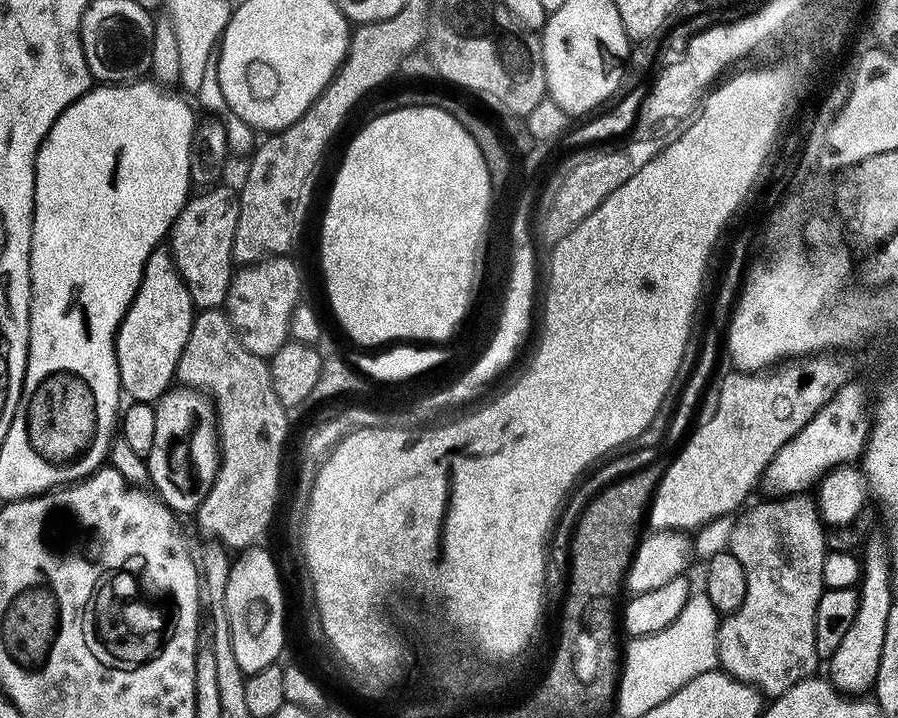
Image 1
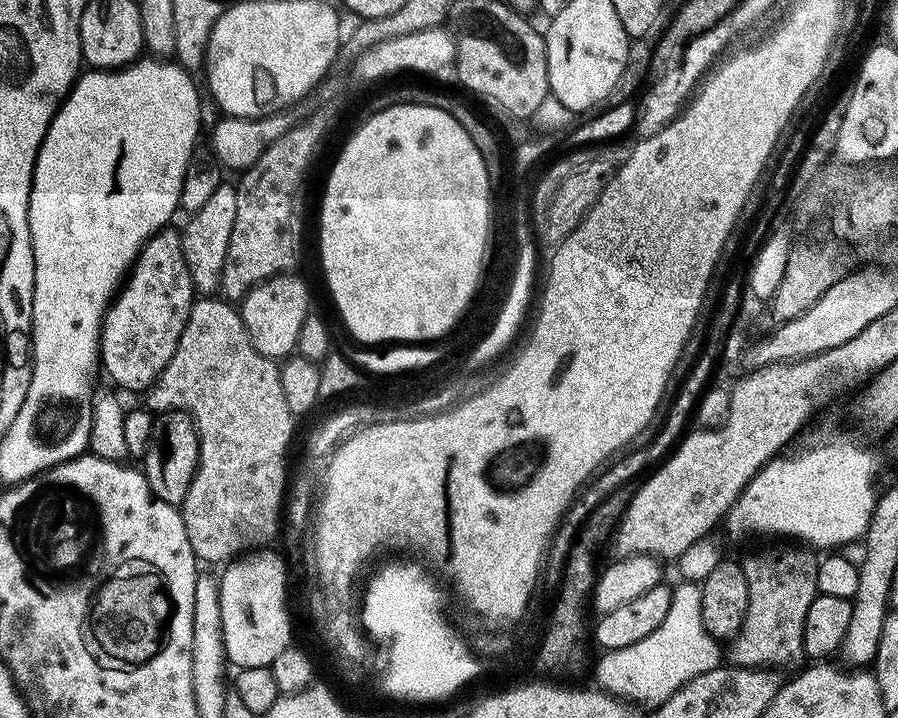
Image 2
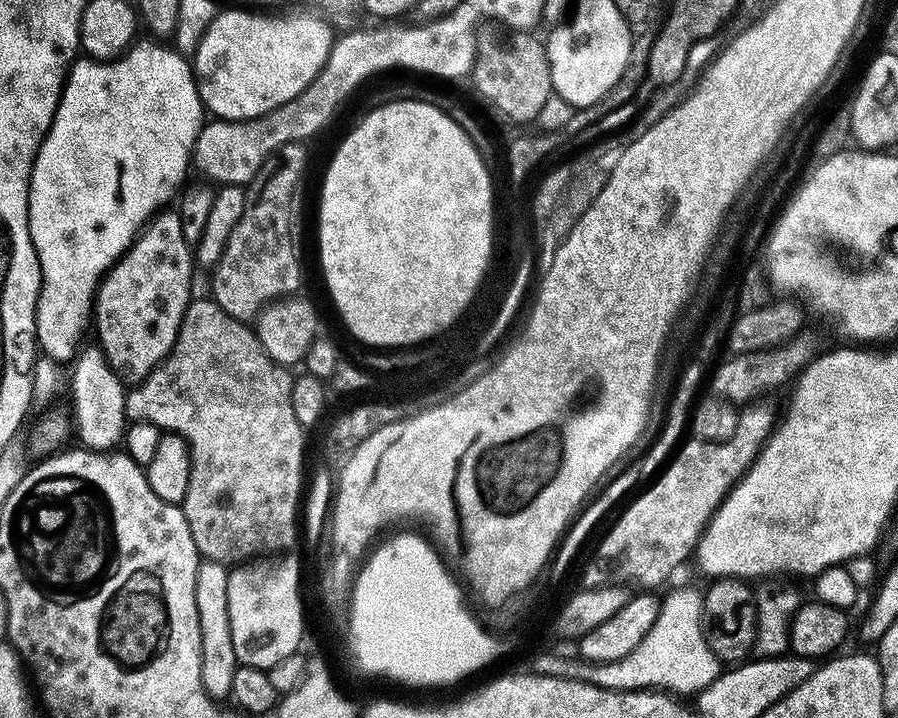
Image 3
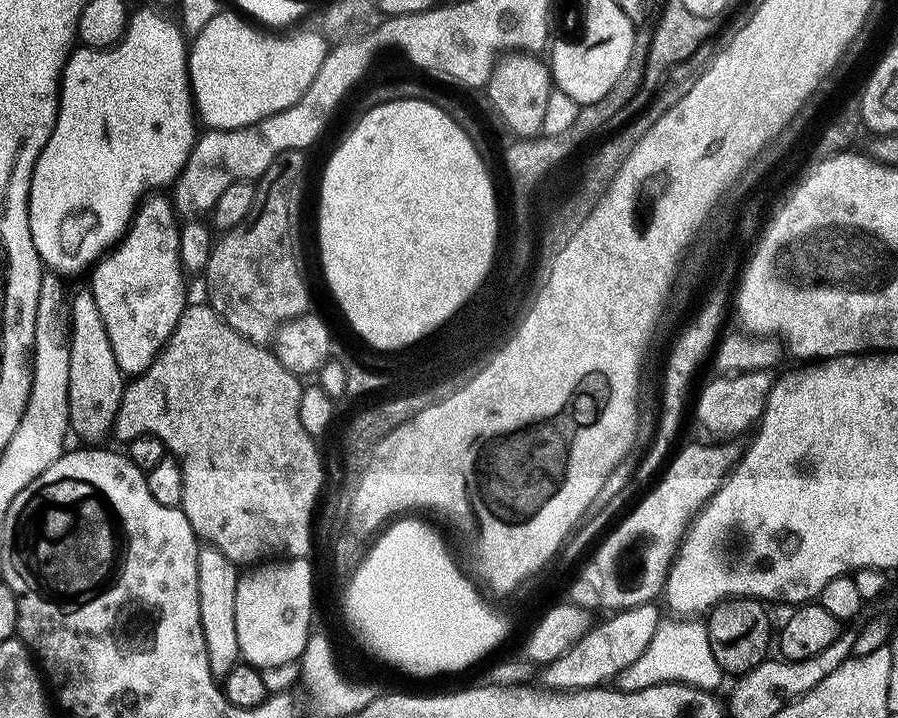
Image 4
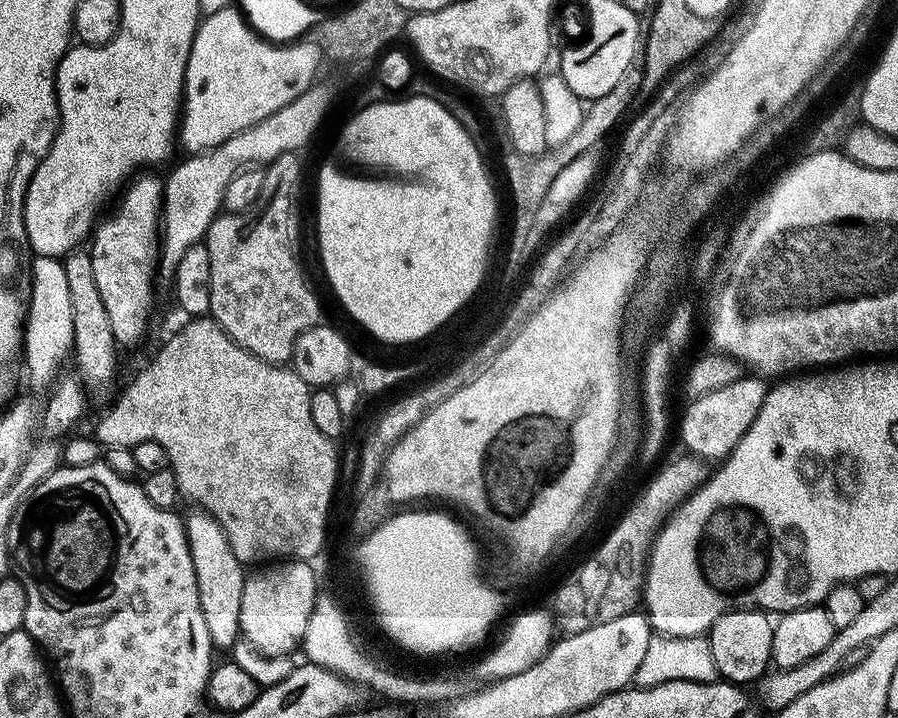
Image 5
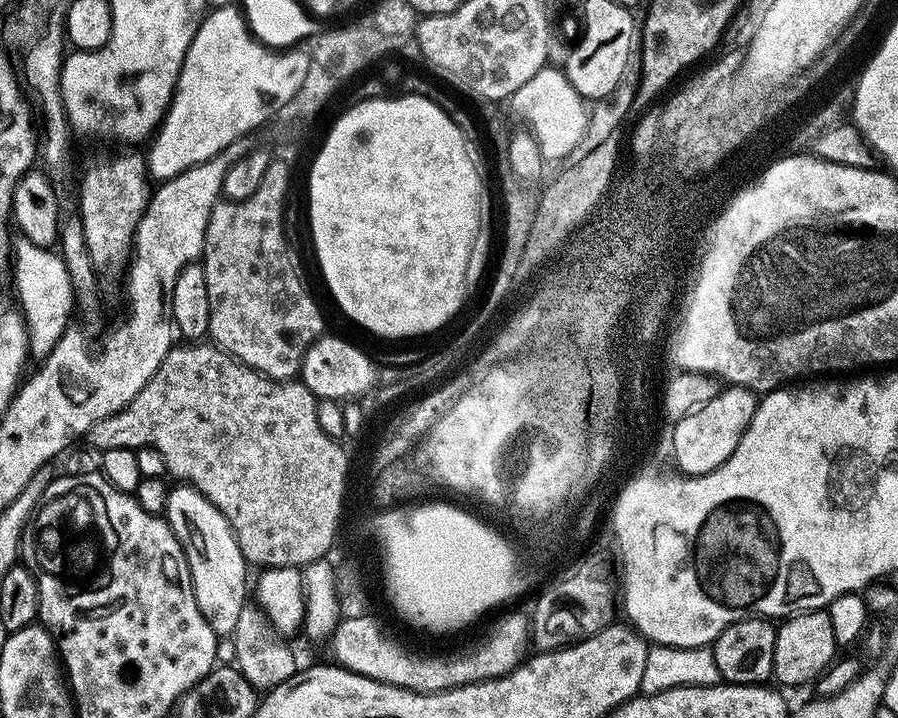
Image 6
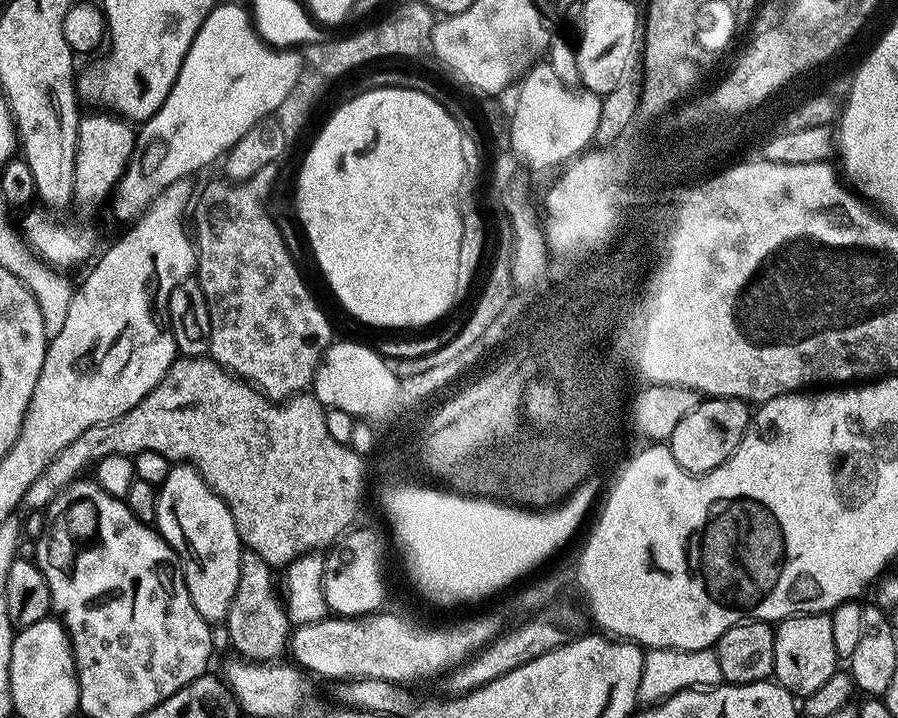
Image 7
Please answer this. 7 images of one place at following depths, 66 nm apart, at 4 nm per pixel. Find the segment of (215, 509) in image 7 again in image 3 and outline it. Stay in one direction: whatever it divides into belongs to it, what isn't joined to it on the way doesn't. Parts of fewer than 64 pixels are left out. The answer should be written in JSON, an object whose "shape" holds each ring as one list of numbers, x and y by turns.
{"shape":[[204,560,198,566,194,582,194,602,198,602,198,626,202,634,202,682,209,697,217,702,231,697,238,667,234,638,230,638,230,602,226,598,228,573,229,569,218,562]]}

